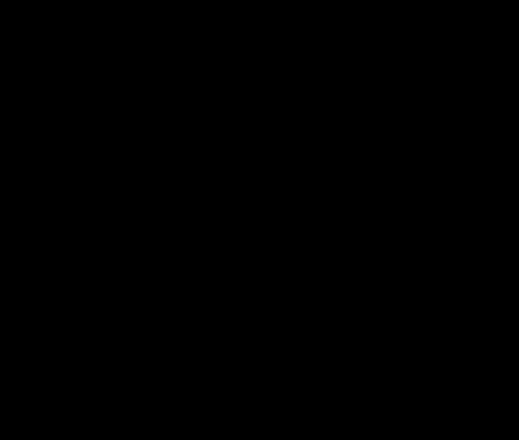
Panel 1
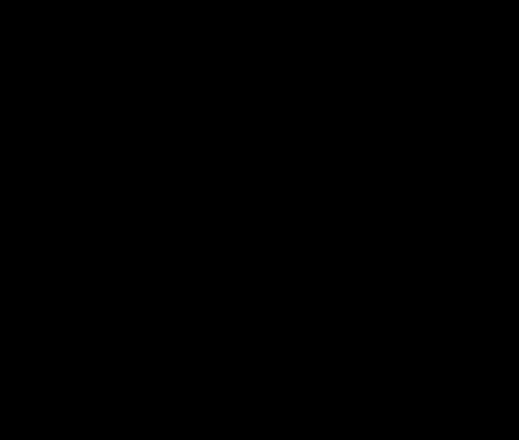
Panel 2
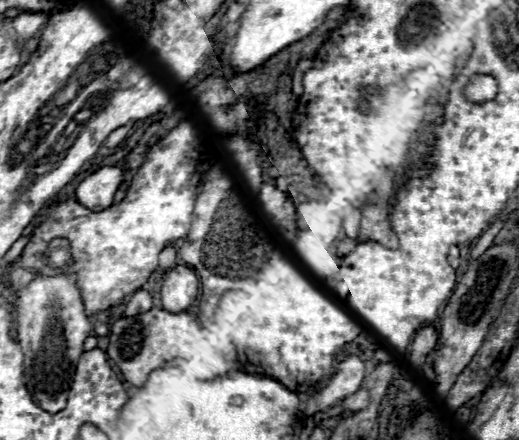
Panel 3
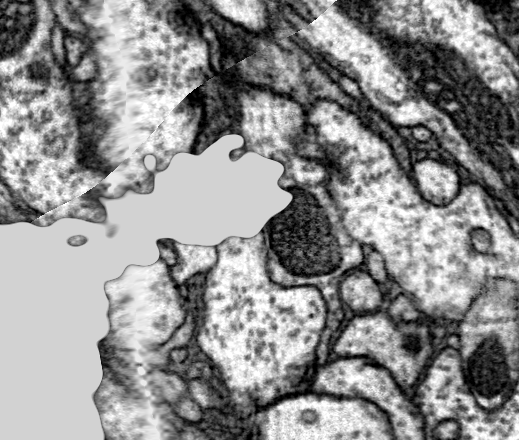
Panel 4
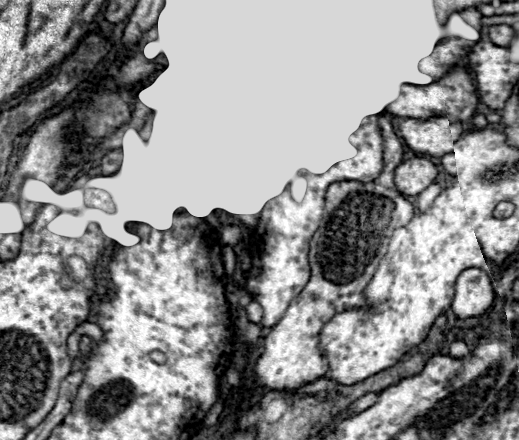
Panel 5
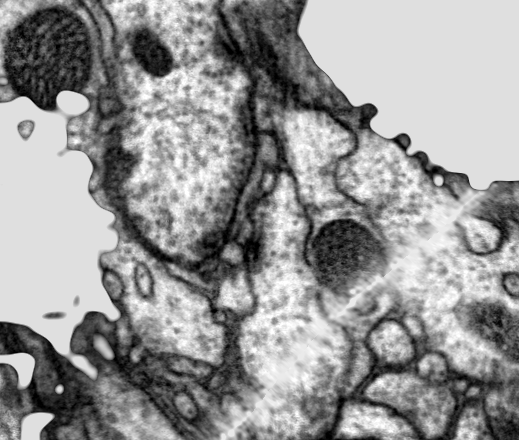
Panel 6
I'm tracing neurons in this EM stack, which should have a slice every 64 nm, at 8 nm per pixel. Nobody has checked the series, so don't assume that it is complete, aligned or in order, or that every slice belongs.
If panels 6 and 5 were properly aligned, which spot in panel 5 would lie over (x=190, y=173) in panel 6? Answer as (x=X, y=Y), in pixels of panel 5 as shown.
(x=172, y=297)

